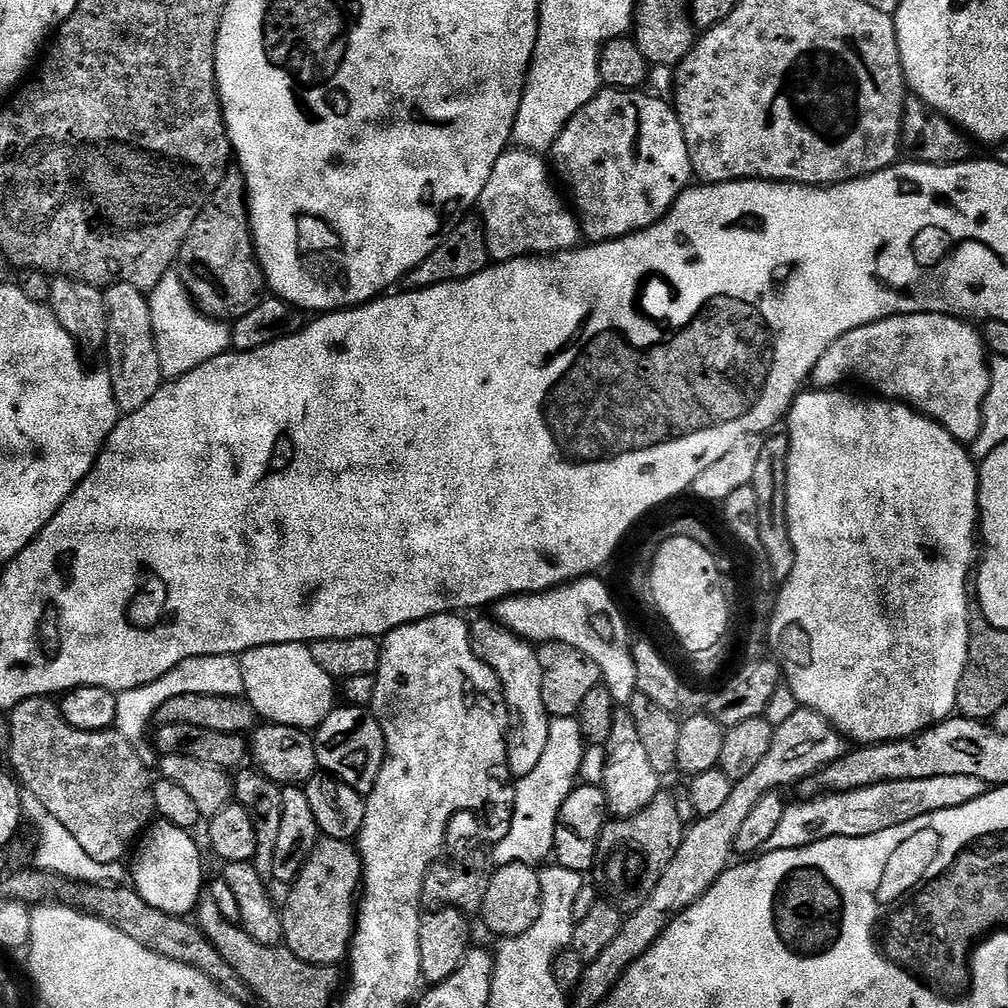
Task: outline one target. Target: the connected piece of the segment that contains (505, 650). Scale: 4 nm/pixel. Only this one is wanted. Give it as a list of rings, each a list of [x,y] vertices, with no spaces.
[[[492,618],[476,621],[473,619],[468,633],[472,639],[471,648],[474,654],[478,654],[478,658],[486,662],[490,670],[494,670],[500,685],[504,687],[511,720],[506,768],[513,772],[513,777],[524,777],[541,761],[550,733],[550,717],[546,706],[542,706],[542,666],[538,666],[538,651],[524,637],[515,636]]]

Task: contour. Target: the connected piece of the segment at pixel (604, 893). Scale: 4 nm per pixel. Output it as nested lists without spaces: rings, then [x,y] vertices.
[[[661,790],[650,806],[630,818],[609,819],[600,835],[592,871],[594,886],[603,901],[614,905],[622,914],[638,910],[649,900],[671,859],[678,854],[685,831],[686,823],[678,818],[675,798],[668,790]]]

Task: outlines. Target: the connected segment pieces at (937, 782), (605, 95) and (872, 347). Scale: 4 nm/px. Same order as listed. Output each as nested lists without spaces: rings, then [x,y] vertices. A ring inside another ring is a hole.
[[[918,778],[910,782],[866,786],[853,792],[837,792],[816,800],[792,802],[785,807],[782,822],[778,822],[778,830],[774,830],[774,835],[766,841],[764,852],[794,850],[835,836],[858,838],[878,834],[882,830],[890,830],[890,826],[914,822],[914,818],[922,818],[931,812],[966,806],[966,802],[974,802],[974,798],[983,796],[985,791],[984,781],[978,778]]]
[[[618,88],[597,92],[593,100],[586,102],[586,106],[582,106],[582,110],[578,110],[578,114],[570,118],[566,130],[558,134],[550,153],[555,175],[564,179],[570,200],[572,195],[571,203],[583,235],[591,243],[601,244],[617,240],[657,224],[672,209],[685,188],[693,183],[690,154],[675,107],[667,99],[655,94],[643,96],[644,94],[640,90]]]
[[[915,312],[905,316],[888,316],[858,330],[850,330],[850,334],[838,338],[838,342],[834,342],[826,354],[818,358],[810,380],[820,390],[836,390],[847,385],[844,384],[847,380],[861,380],[873,388],[869,389],[877,397],[898,400],[916,409],[941,424],[955,440],[968,446],[980,433],[984,399],[990,390],[991,377],[990,353],[984,346],[981,329],[975,323],[959,316]]]

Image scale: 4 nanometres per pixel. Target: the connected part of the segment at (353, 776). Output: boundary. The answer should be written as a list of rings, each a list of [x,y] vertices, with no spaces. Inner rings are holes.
[[[333,707],[332,713],[315,729],[316,763],[329,776],[337,776],[350,790],[368,797],[378,782],[384,761],[382,726],[368,708]]]

